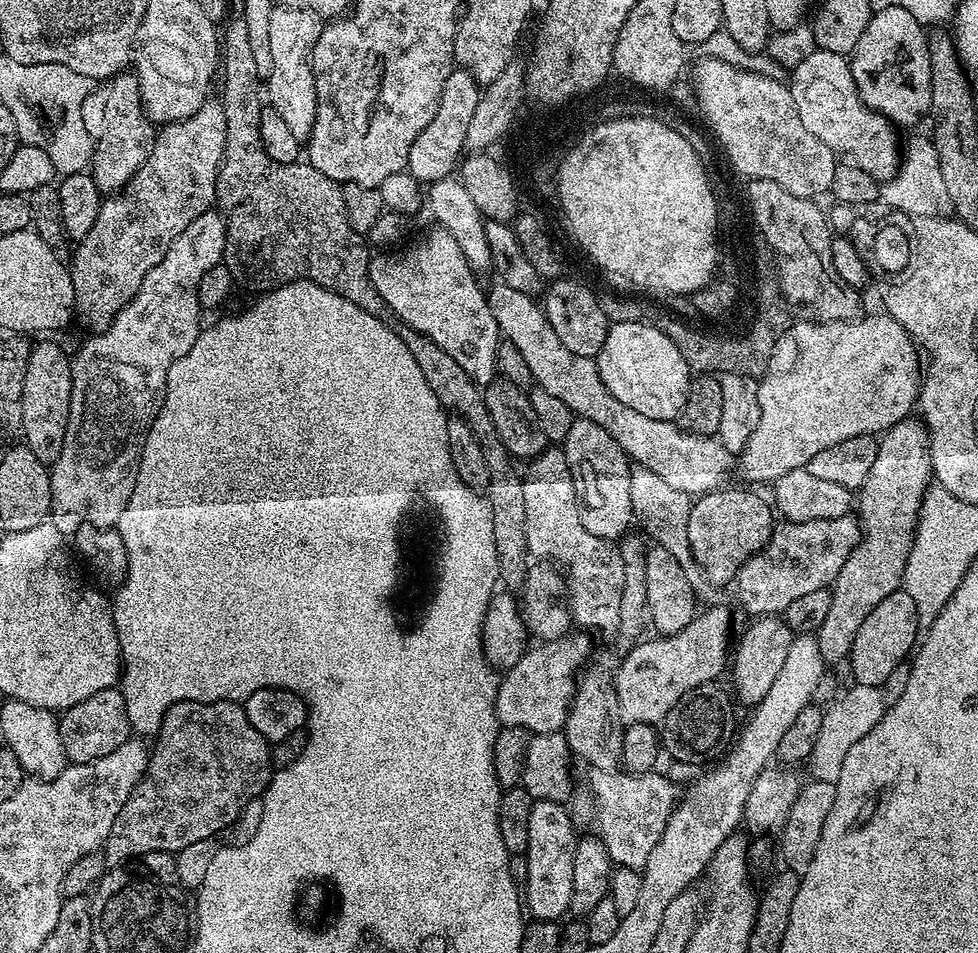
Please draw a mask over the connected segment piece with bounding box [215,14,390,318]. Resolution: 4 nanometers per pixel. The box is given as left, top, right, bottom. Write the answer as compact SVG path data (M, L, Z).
M240 14L234 16L227 21L228 29L225 32L223 29L222 32L222 103L226 114L226 150L216 179L215 207L224 217L226 226L223 264L230 270L237 285L245 284L246 287L253 288L256 294L272 292L283 284L309 280L346 298L346 302L354 302L354 306L362 306L366 314L387 317L390 311L370 280L369 245L365 237L350 226L341 185L326 178L326 174L314 170L310 163L274 162L274 158L270 158L270 154L266 154L266 150L260 145L262 130L258 130L258 125L262 123L262 110L265 107L261 96L262 74L254 62L254 53L250 50L250 36L246 34L244 17Z

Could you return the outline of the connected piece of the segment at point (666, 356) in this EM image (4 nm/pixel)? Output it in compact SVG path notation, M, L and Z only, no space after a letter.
M634 319L612 324L595 362L602 382L606 382L606 390L618 402L626 402L630 410L638 410L638 414L655 420L675 421L679 417L688 397L690 369L678 346L662 330Z

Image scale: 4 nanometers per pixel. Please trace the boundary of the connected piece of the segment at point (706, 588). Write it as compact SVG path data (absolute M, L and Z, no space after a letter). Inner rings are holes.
M639 466L632 468L630 474L630 506L635 523L640 524L639 531L657 548L670 550L674 559L682 566L687 580L694 590L697 601L712 602L718 592L717 585L711 584L706 574L698 566L694 554L690 550L690 510L693 497L687 496L682 490L674 490L674 486L668 485L654 470L648 470Z

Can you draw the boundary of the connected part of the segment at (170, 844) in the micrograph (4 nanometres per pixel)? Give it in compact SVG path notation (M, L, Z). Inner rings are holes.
M187 700L186 702L178 702L174 706L170 706L164 712L164 717L160 723L160 728L154 737L154 743L151 745L148 764L144 768L144 776L138 782L138 786L134 786L134 790L130 794L130 798L126 802L126 806L122 806L122 810L118 810L118 818L114 818L114 826L110 830L110 834L106 838L103 846L104 859L109 865L119 866L127 864L129 860L134 860L138 856L145 856L151 852L181 852L186 846L190 846L193 842L202 842L219 837L219 832L231 829L232 823L240 817L240 812L252 800L259 800L264 795L264 791L268 788L268 783L272 780L274 765L272 765L272 752L270 749L270 741L262 738L262 734L258 734L258 730L254 730L254 726L250 726L250 718L246 718L243 703L235 700L211 700L210 702L194 702Z

